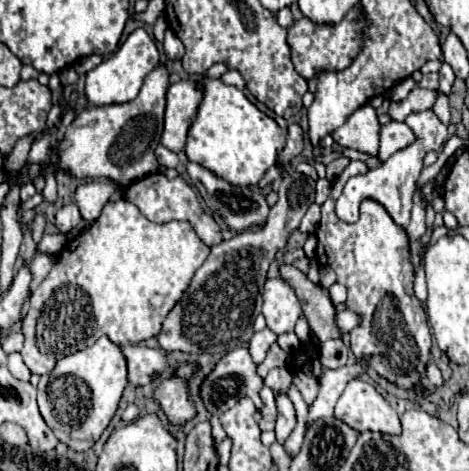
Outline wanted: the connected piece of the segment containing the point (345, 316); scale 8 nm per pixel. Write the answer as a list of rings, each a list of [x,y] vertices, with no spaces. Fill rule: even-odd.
[[[344,309],[344,311],[340,311],[340,313],[336,315],[336,323],[338,323],[338,327],[342,329],[342,333],[348,335],[356,325],[360,325],[360,313],[352,313],[352,311]]]

